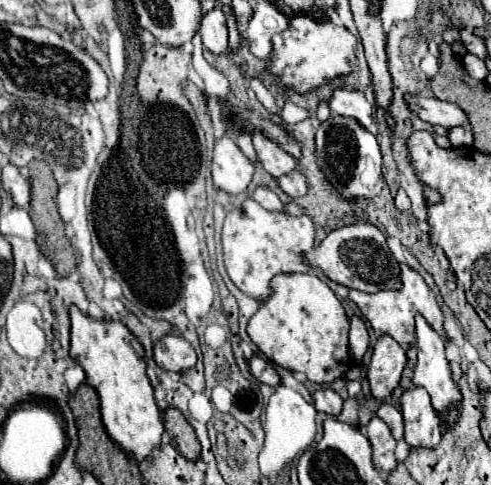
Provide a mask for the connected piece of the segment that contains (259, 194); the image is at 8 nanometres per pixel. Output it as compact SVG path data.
M256 187L252 197L266 209L272 209L272 211L284 211L284 205L282 201L278 199L278 195L274 191L270 191L268 187Z

